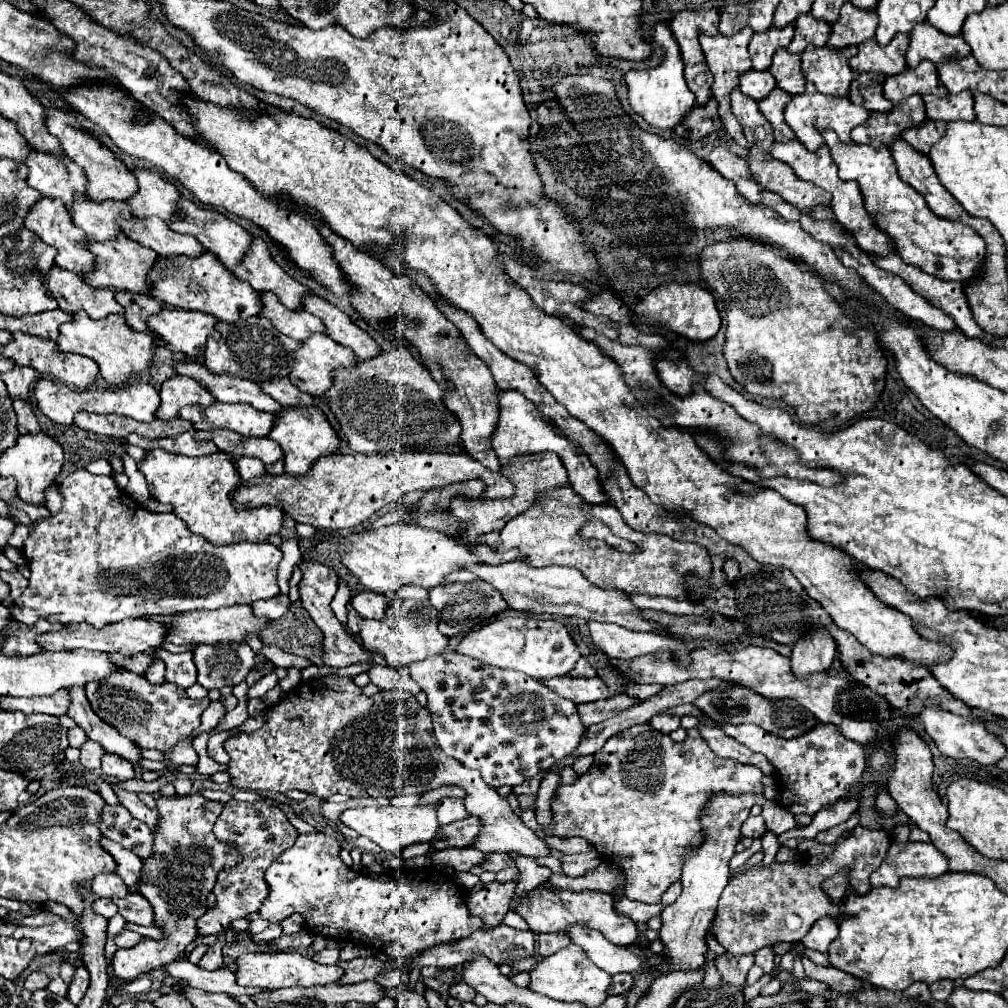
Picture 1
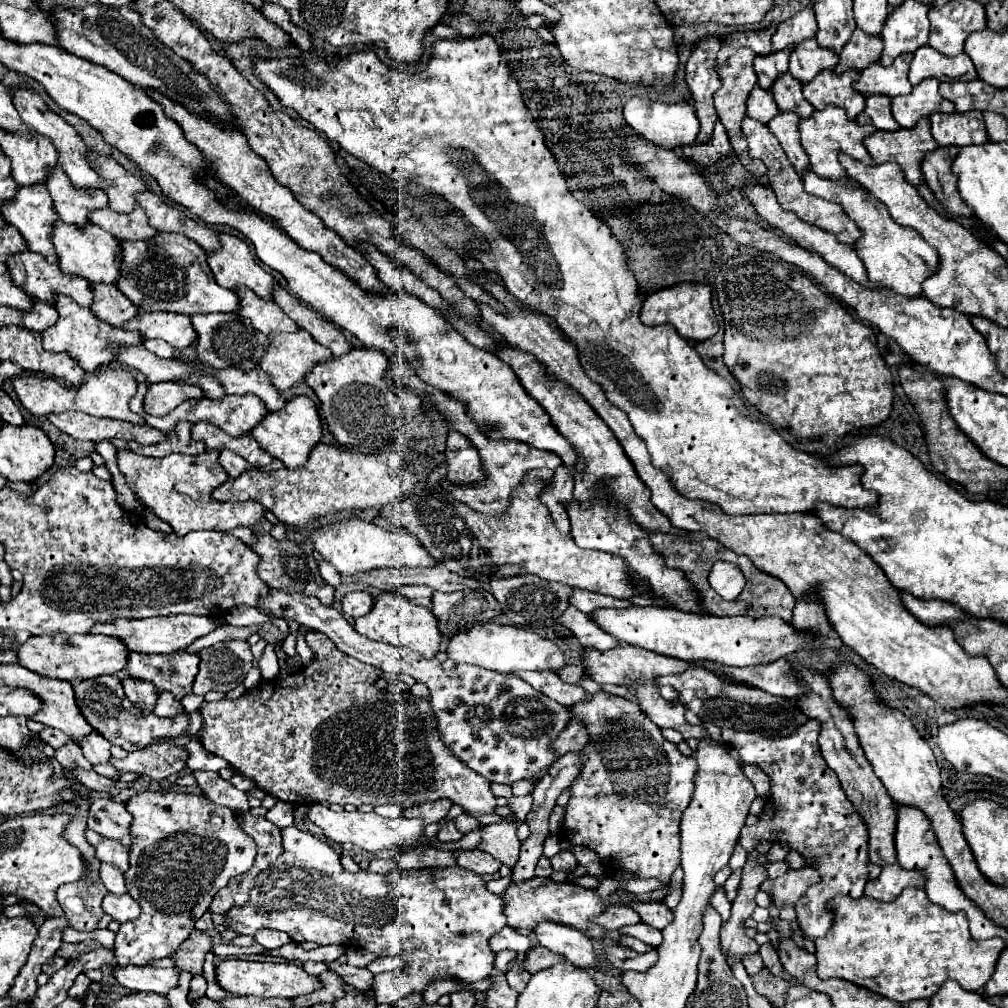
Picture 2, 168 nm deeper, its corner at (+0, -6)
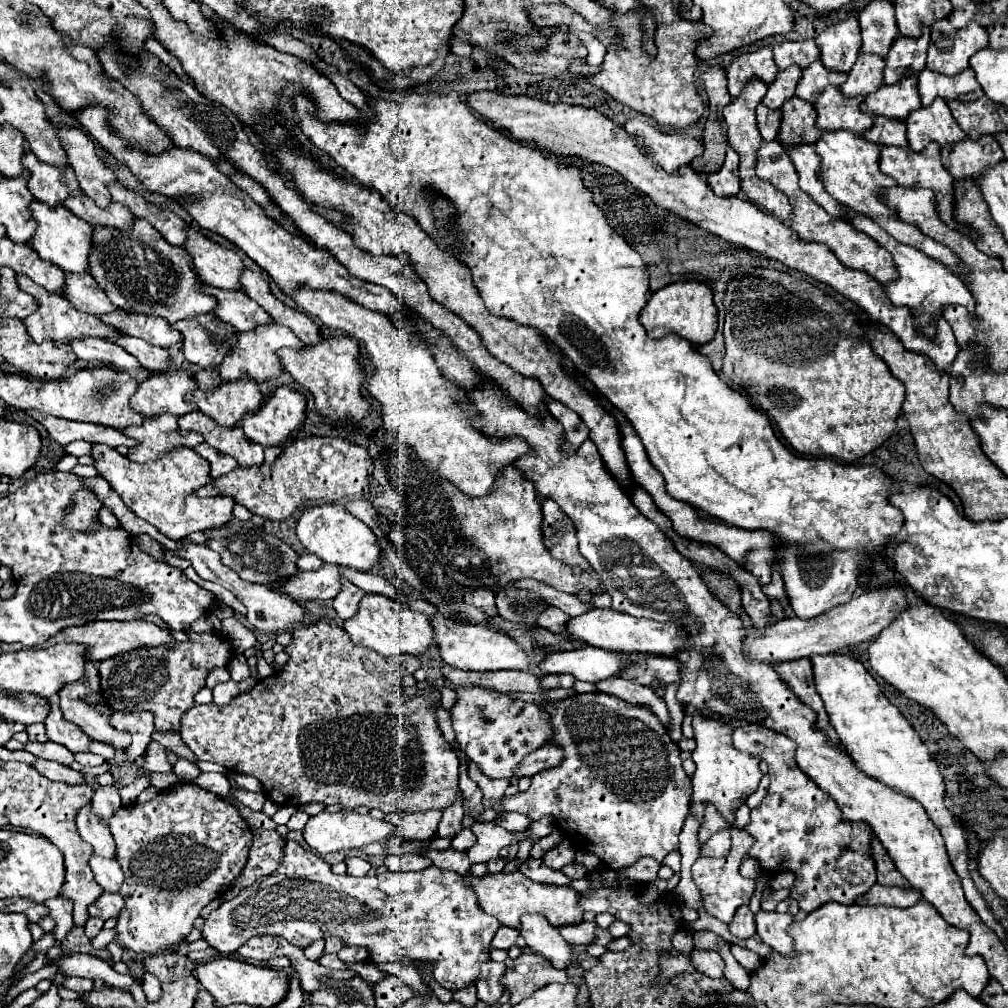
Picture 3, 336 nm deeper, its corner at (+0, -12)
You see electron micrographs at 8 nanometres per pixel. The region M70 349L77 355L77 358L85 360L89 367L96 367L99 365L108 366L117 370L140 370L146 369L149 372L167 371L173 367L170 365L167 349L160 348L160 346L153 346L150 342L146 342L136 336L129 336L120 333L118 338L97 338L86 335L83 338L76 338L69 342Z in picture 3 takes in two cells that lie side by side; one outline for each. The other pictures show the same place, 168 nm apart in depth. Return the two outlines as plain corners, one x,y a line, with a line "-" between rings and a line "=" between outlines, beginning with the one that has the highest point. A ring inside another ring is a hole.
120,333
118,338
108,338
108,341
125,350
125,353
131,354
139,361
142,368
149,370
149,372
155,373
155,371
167,371
173,368
170,365
170,354
167,349
153,346
141,338
=
86,335
86,337
71,340
69,347
77,358
85,360
89,367
104,365
126,371
142,369
137,359
125,353
125,350
116,346
115,343
109,342
108,339

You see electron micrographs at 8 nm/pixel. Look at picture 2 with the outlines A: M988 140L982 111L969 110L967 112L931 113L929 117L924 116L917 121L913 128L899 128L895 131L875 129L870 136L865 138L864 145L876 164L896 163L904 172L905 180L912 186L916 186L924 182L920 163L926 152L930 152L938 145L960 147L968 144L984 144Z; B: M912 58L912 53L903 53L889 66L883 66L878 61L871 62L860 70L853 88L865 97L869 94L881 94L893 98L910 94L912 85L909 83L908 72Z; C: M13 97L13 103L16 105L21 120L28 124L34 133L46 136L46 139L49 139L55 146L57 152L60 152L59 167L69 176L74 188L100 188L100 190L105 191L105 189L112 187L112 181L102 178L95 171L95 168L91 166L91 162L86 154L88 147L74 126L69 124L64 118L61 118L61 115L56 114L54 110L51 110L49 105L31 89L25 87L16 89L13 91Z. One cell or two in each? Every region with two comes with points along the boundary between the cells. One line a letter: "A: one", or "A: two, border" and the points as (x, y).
A: two, border (928, 117), (931, 135), (938, 144)
B: one
C: one

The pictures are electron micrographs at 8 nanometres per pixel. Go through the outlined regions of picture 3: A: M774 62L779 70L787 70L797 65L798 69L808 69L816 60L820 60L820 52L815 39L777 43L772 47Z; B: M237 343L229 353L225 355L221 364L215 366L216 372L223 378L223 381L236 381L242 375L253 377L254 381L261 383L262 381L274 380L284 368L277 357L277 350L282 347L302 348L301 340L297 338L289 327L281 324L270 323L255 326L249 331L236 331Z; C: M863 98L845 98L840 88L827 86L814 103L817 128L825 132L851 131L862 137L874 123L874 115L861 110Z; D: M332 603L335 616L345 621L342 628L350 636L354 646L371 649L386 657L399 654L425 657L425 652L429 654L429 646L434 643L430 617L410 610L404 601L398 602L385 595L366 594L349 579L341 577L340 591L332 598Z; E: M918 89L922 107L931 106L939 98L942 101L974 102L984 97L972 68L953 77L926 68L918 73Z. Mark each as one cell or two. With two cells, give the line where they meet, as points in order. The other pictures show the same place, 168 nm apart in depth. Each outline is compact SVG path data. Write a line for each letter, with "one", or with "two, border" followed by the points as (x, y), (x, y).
A: one
B: one
C: one
D: two, border (365, 593), (359, 599), (356, 612), (345, 621)
E: one

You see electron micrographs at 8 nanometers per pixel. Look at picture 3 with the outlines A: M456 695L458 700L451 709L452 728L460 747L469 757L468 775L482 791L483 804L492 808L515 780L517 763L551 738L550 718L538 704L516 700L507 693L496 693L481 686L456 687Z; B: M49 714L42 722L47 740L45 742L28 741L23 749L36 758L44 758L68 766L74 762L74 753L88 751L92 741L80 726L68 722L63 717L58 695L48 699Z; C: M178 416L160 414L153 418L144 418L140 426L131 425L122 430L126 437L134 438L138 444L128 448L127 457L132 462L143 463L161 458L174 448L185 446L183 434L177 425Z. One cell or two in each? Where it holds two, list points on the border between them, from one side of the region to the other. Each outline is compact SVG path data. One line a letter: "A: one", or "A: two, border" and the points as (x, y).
A: two, border (469, 762), (473, 761), (488, 777), (505, 777), (512, 780)
B: two, border (47, 739), (62, 744), (73, 753)
C: one

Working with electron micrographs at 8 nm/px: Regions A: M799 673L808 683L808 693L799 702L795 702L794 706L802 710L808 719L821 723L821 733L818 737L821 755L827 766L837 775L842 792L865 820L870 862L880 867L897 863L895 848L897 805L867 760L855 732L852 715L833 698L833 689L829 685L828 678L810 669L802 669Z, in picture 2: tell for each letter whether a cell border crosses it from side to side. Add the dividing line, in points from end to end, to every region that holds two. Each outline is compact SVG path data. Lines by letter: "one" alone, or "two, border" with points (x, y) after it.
A: one

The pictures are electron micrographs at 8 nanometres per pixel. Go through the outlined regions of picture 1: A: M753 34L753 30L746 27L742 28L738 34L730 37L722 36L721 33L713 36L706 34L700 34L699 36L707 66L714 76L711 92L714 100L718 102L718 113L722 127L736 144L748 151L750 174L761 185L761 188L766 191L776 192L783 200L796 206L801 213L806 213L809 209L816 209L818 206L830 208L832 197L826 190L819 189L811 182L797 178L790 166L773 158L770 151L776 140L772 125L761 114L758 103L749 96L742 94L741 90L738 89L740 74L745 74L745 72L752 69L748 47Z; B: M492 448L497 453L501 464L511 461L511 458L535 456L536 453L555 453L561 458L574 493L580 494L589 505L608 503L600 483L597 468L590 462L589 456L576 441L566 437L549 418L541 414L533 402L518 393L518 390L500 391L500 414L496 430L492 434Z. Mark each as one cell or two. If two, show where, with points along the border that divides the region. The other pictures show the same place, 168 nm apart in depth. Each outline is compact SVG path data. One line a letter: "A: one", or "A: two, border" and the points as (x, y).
A: two, border (738, 89), (729, 95), (730, 108), (744, 138), (749, 143), (749, 151)
B: one

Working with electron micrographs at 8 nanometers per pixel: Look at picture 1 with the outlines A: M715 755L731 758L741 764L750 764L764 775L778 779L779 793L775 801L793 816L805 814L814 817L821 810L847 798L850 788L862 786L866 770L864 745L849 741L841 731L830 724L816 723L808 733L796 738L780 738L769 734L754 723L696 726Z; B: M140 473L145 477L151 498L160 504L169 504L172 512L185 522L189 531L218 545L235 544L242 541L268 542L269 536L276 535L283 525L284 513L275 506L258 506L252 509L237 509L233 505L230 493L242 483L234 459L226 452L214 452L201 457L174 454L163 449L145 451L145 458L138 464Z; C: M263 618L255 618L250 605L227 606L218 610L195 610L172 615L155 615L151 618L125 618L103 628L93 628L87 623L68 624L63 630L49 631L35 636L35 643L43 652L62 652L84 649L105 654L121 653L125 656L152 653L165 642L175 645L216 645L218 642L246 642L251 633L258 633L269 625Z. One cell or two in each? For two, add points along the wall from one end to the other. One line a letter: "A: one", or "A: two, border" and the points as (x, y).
A: two, border (722, 726), (721, 729), (727, 735), (749, 749), (760, 753), (770, 763), (776, 777)
B: one
C: two, border (151, 618), (161, 622), (167, 628), (164, 640)

